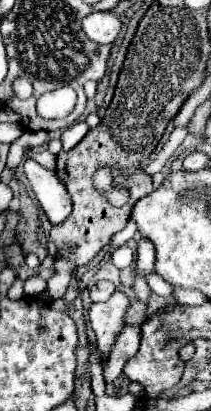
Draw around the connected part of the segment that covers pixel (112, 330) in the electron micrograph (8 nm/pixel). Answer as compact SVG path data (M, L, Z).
M116 291L106 303L92 303L88 317L92 323L92 329L96 333L98 349L100 349L100 361L104 361L104 355L108 355L108 347L112 347L112 339L116 339L116 331L120 331L120 325L126 323L126 309L130 299Z

